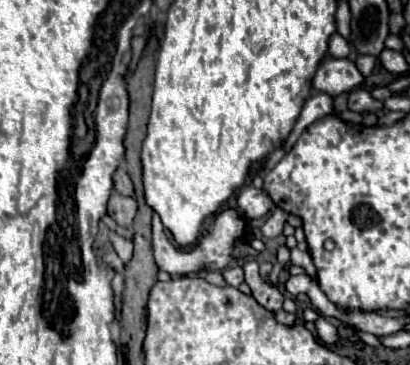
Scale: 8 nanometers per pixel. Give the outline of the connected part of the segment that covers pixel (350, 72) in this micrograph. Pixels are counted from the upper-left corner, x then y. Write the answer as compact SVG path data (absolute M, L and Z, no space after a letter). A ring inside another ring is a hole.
M326 57L314 75L314 89L324 91L332 97L340 93L348 93L364 83L362 73L356 69L356 65L350 59L334 59Z

